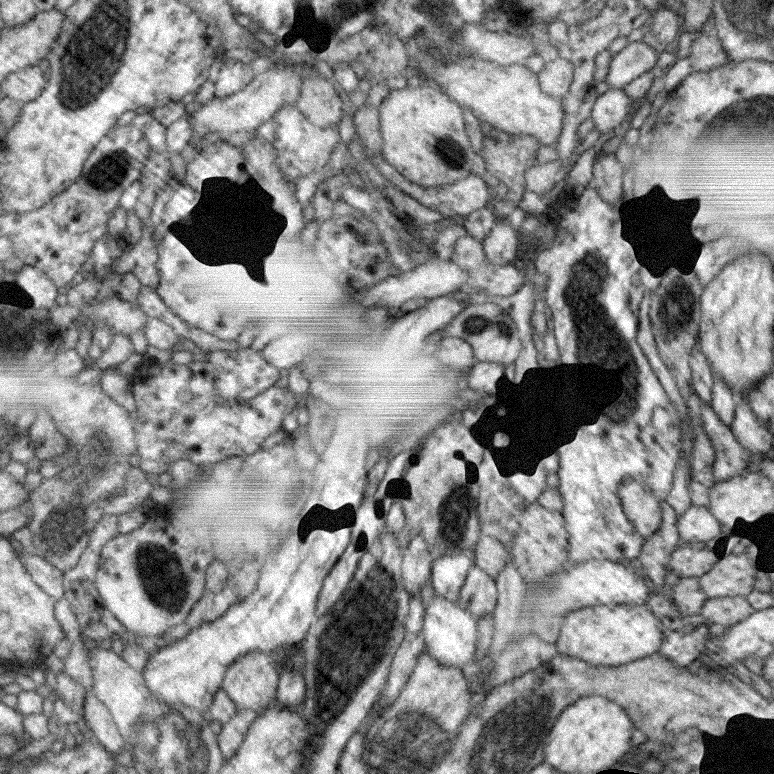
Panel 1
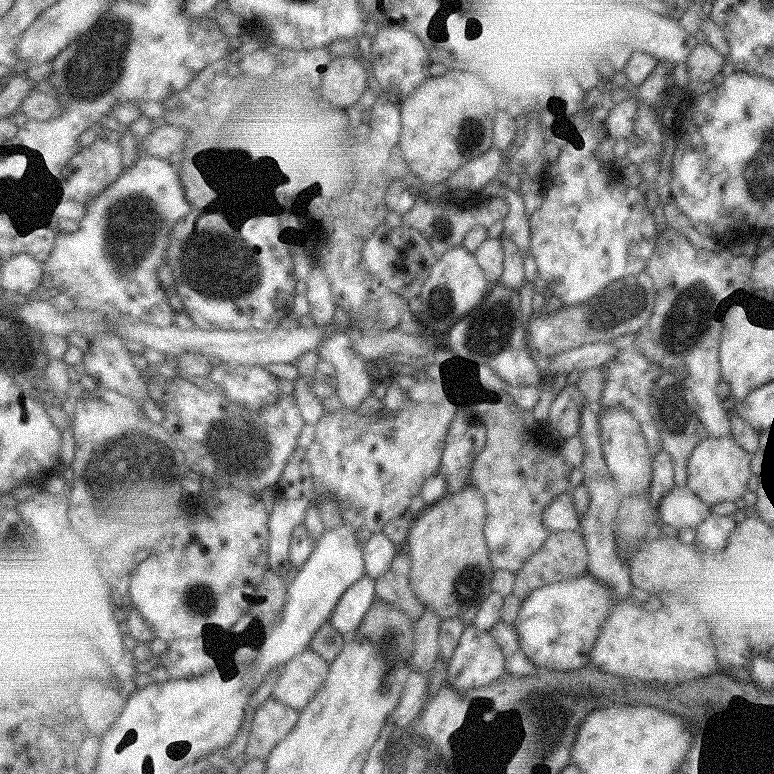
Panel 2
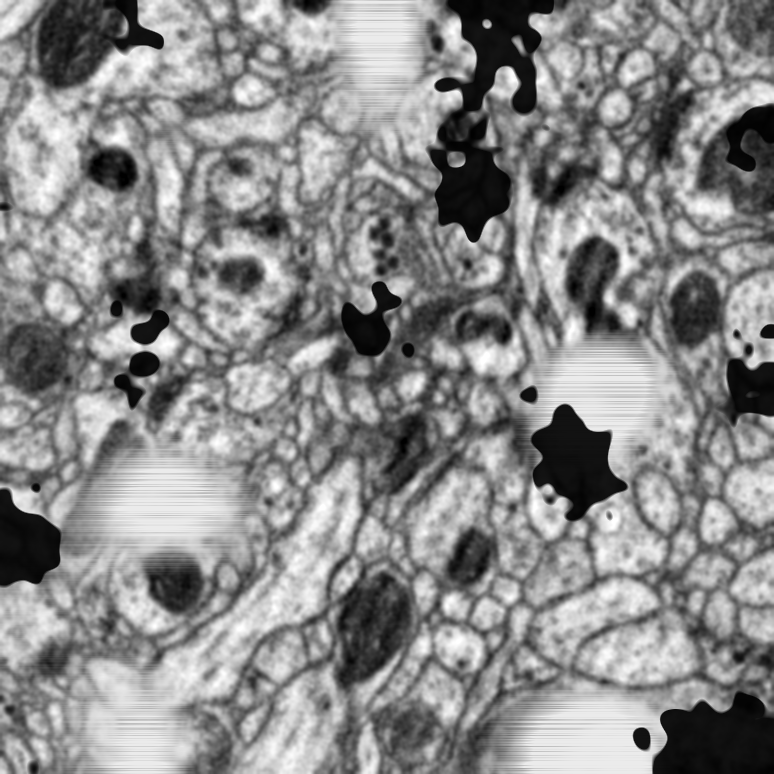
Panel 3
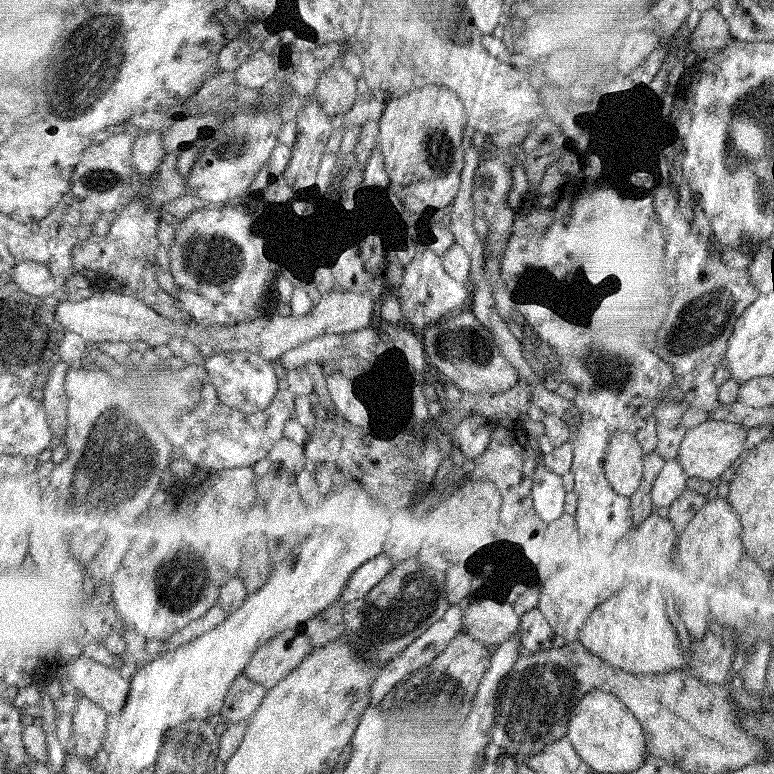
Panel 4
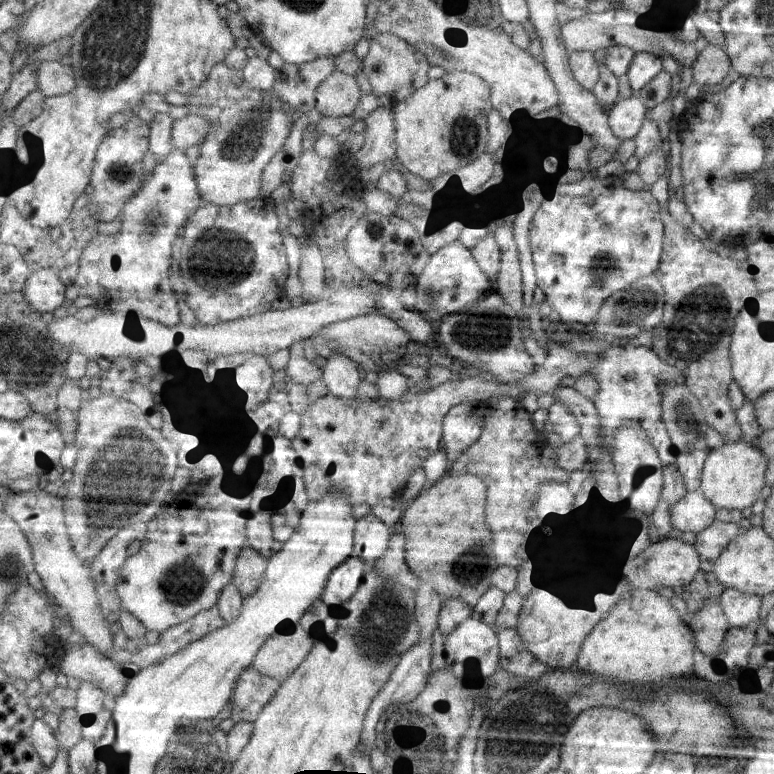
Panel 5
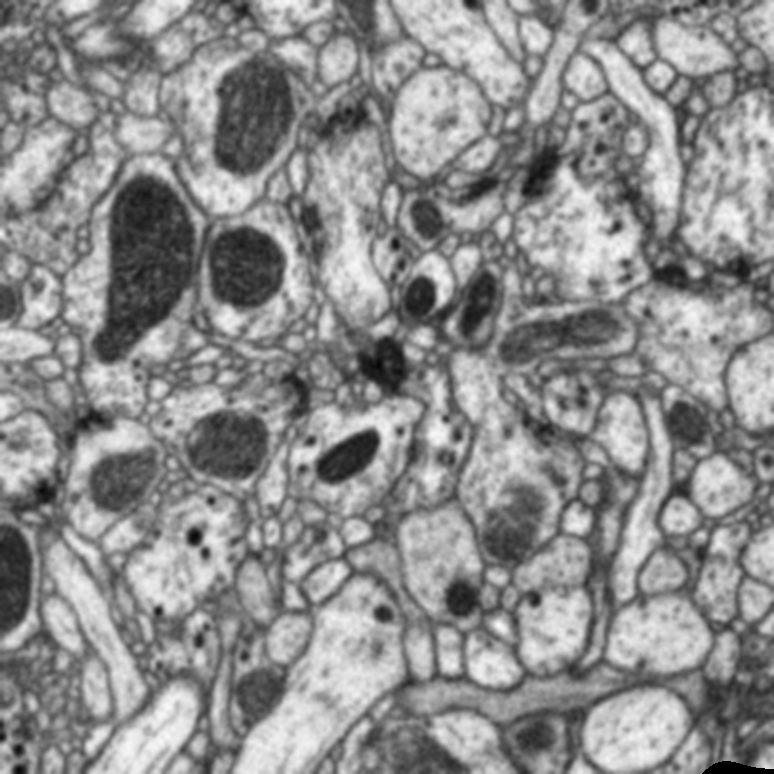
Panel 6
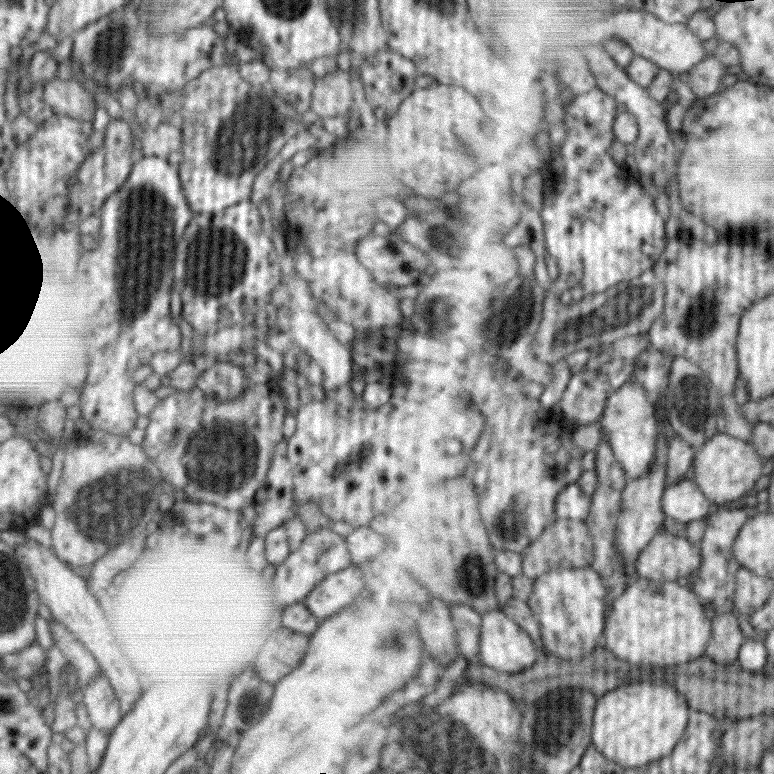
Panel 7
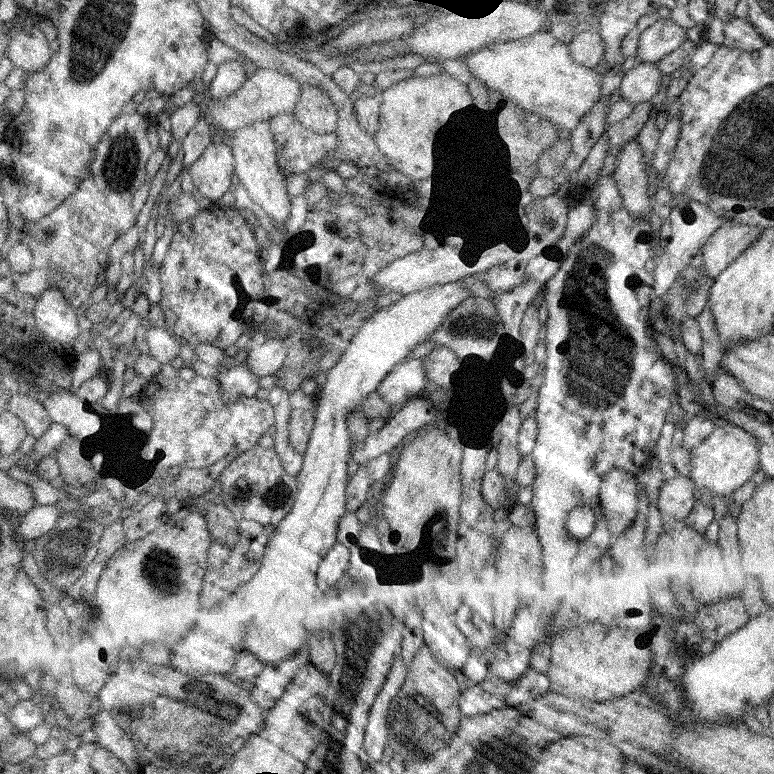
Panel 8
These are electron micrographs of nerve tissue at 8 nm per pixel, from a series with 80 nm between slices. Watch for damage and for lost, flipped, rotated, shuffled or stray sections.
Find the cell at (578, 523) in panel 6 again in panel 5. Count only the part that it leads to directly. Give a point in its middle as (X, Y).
(554, 503)

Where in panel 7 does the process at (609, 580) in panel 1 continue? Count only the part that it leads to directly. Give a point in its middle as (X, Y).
(568, 607)

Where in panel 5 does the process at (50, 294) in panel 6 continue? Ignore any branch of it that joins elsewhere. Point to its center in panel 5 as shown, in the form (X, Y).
(45, 290)

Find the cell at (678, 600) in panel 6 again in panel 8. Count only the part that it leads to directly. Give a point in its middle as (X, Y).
(595, 664)

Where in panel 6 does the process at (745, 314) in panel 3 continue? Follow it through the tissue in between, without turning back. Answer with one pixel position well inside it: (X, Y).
(763, 378)

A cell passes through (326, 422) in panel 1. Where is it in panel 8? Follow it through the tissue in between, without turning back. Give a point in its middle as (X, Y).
(301, 422)

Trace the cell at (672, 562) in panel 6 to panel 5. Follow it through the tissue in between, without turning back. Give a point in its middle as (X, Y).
(669, 563)

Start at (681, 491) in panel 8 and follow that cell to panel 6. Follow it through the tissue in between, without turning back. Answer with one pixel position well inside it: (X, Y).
(679, 517)

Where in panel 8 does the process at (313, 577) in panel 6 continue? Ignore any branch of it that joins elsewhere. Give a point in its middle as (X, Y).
(337, 561)

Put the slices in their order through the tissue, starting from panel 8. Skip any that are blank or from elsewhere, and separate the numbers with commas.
8, 1, 3, 4, 5, 2, 7, 6

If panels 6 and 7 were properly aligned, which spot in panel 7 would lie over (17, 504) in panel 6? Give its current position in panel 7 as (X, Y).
(8, 533)

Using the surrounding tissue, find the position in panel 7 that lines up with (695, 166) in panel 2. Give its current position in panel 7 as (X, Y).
(703, 168)

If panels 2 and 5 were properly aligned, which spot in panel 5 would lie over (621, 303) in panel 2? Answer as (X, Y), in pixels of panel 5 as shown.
(627, 307)

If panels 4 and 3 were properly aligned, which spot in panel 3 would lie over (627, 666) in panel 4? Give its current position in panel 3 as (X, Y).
(645, 683)

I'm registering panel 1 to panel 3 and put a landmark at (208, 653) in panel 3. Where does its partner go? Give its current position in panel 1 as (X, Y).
(191, 663)

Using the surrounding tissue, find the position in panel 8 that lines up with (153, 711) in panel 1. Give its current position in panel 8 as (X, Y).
(169, 697)

